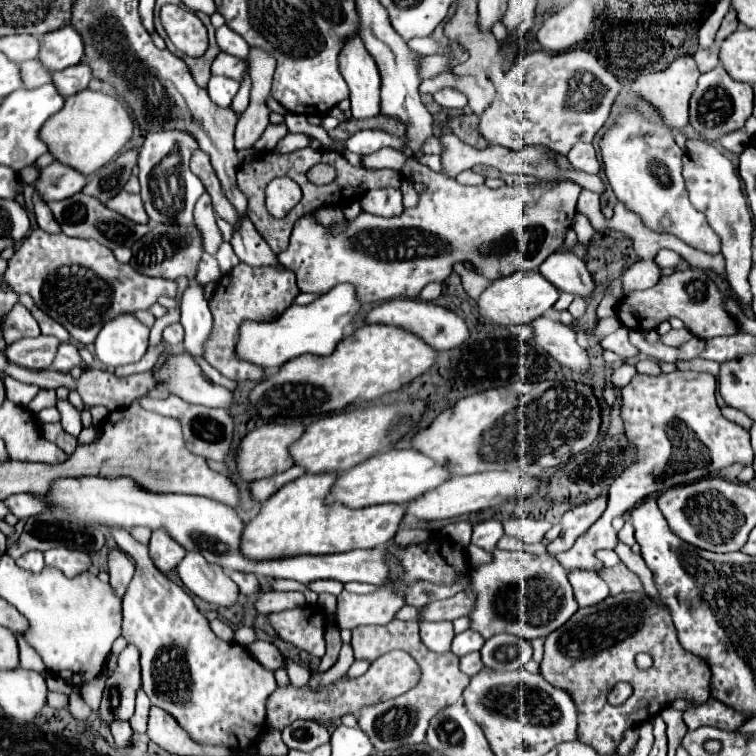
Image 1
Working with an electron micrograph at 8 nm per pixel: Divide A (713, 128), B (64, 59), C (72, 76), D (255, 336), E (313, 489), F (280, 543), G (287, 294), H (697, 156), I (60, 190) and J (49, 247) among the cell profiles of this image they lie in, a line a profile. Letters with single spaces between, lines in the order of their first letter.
A
B
C
D
E F
G
H
I
J

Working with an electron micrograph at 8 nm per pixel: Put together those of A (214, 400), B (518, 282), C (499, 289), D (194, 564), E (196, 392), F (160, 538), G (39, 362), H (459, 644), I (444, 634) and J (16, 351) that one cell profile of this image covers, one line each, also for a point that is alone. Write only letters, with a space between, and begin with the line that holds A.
A E
B C
D
F
G J
H
I

